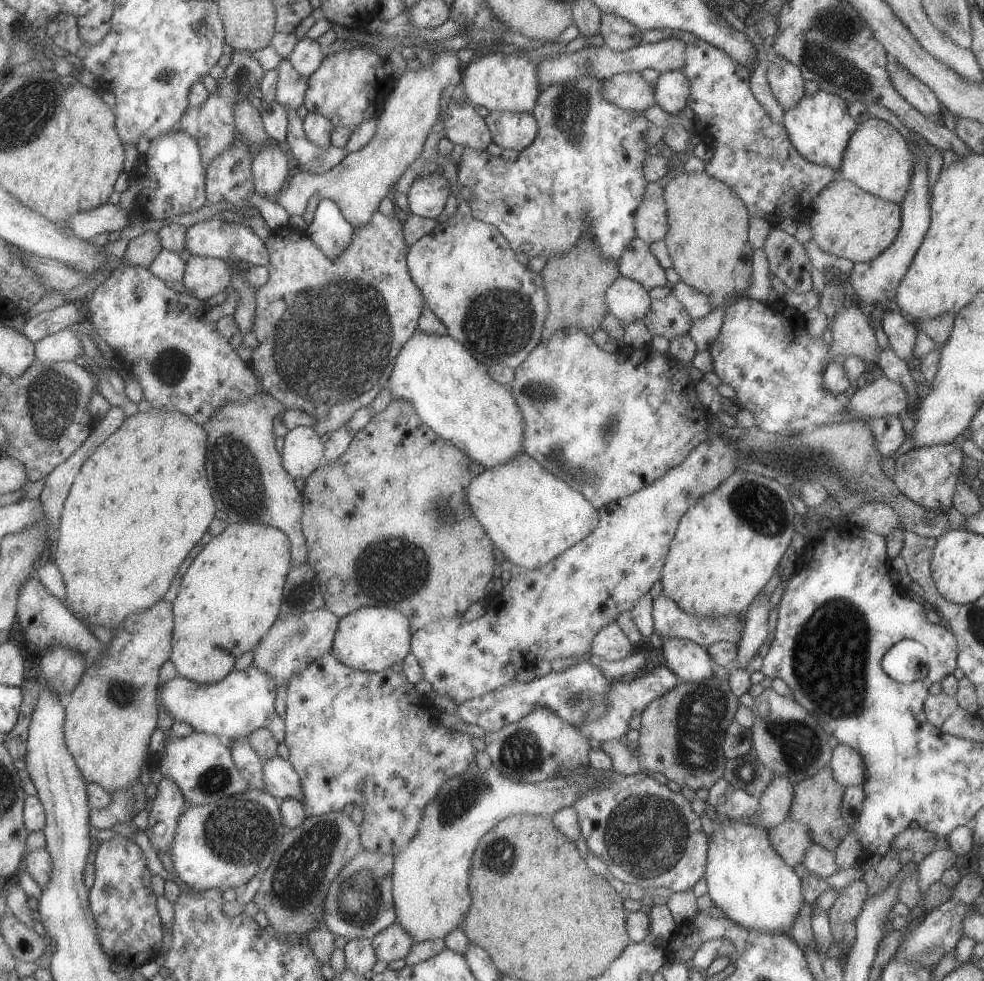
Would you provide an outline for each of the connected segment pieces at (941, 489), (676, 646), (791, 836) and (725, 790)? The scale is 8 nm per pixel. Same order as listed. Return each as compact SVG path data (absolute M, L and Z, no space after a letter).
M959 441L911 449L895 459L897 471L893 479L894 484L916 504L930 510L941 510L947 513L953 506L954 493L959 475L963 470L962 462L965 456Z
M679 638L663 640L663 656L667 667L687 683L697 683L714 677L712 657L702 645Z
M790 817L766 831L769 834L771 847L790 867L802 863L806 849L814 843L811 840L809 827L797 823Z
M724 777L709 788L707 804L716 810L720 818L736 821L755 816L759 799L742 789L734 788Z

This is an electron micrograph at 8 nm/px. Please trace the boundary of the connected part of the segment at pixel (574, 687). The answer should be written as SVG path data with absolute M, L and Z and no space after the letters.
M582 659L562 671L552 670L527 683L514 680L510 685L498 687L481 697L463 702L458 707L456 717L468 724L476 724L487 732L496 732L503 726L523 719L537 707L544 707L555 712L564 722L578 728L585 720L598 720L606 714L613 682L590 659Z

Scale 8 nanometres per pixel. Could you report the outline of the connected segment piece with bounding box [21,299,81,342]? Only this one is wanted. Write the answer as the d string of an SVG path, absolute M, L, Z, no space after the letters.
M68 299L64 305L27 319L26 326L21 331L32 342L38 342L59 330L68 329L68 326L78 323L81 320L80 310L80 302Z

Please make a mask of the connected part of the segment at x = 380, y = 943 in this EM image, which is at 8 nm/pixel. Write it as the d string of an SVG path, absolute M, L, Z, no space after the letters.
M396 922L387 926L373 938L377 960L384 960L387 963L406 958L413 944L414 939Z

